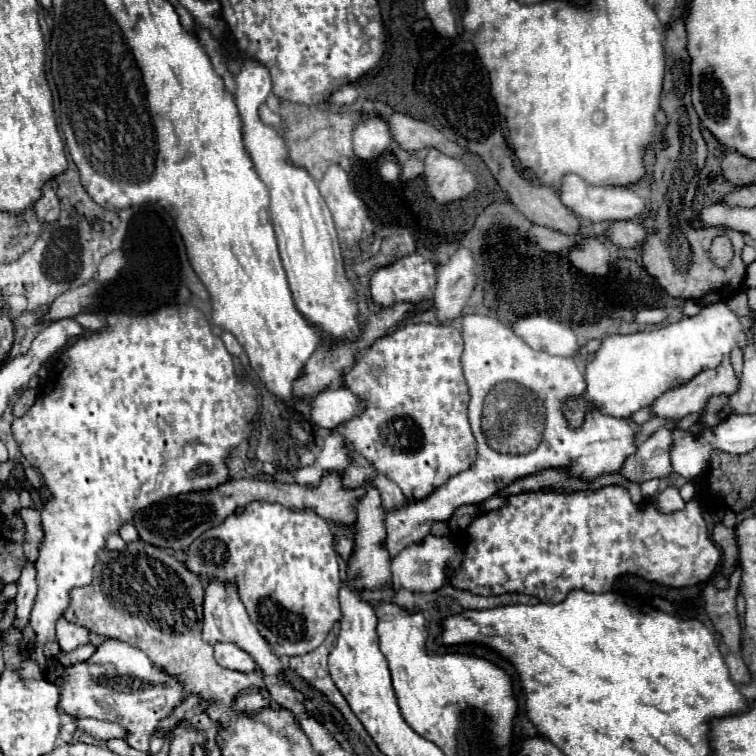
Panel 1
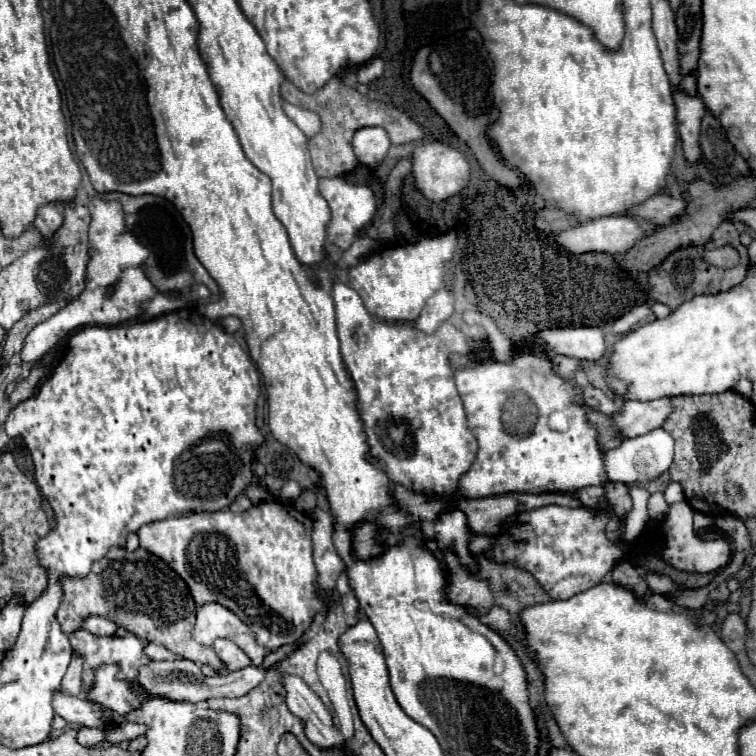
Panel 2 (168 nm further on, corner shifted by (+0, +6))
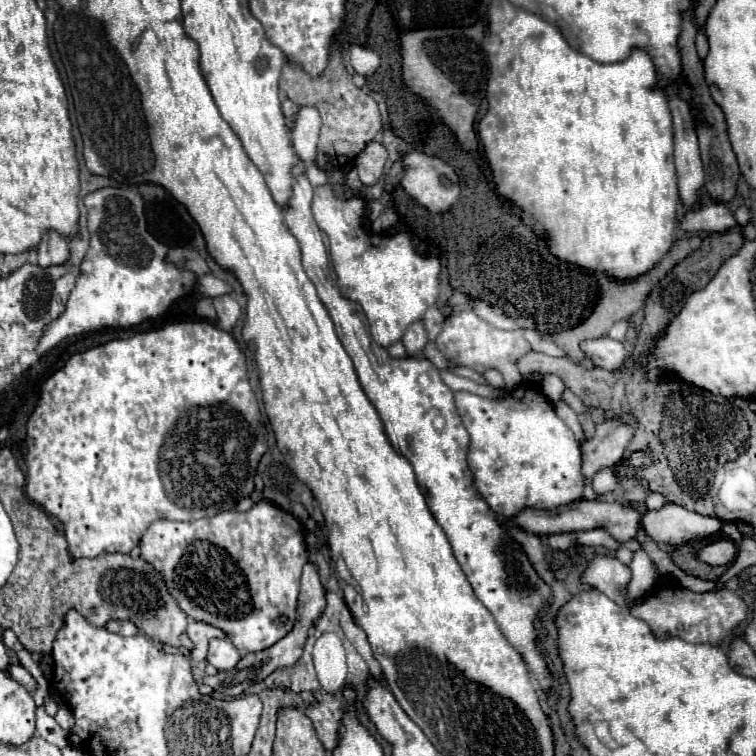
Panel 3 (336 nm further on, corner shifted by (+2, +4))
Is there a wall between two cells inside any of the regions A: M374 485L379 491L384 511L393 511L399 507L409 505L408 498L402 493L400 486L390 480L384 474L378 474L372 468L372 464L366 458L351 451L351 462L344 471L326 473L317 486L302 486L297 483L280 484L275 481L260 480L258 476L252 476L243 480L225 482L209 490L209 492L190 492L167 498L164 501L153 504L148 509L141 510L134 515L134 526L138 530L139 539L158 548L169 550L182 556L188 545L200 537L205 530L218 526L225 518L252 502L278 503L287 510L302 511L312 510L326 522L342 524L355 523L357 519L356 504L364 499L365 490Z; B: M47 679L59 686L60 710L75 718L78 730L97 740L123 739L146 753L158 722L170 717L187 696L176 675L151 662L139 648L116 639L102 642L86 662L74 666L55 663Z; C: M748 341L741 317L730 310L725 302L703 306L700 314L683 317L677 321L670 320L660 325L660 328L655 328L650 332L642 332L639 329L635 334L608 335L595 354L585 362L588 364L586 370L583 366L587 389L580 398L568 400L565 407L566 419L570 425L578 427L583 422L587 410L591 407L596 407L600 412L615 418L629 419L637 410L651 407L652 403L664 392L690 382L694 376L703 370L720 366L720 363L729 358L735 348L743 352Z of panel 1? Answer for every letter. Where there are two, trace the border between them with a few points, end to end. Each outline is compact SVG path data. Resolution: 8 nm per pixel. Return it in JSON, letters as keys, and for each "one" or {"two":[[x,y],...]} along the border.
{"A":{"two":[[343,471],[342,483],[348,488],[354,488],[362,484],[377,473]]},"B":{"two":[[75,718],[93,717],[95,719],[115,722],[125,732],[123,739]]},"C":"one"}

